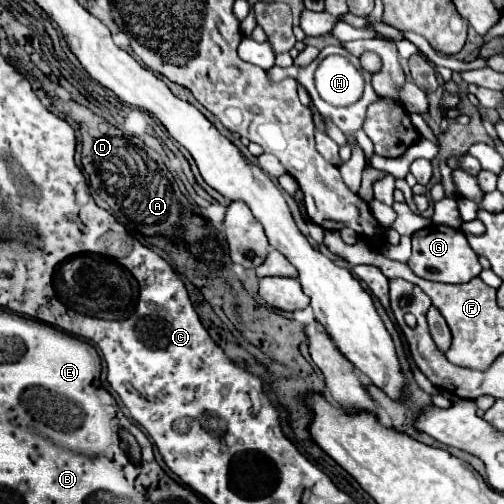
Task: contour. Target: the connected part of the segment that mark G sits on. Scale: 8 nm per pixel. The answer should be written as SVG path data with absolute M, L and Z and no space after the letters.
M430 224L414 234L412 256L410 256L408 264L420 278L434 280L434 282L446 282L446 284L468 282L482 272L478 256L470 248L464 232L450 228L450 226L438 226L438 224Z

